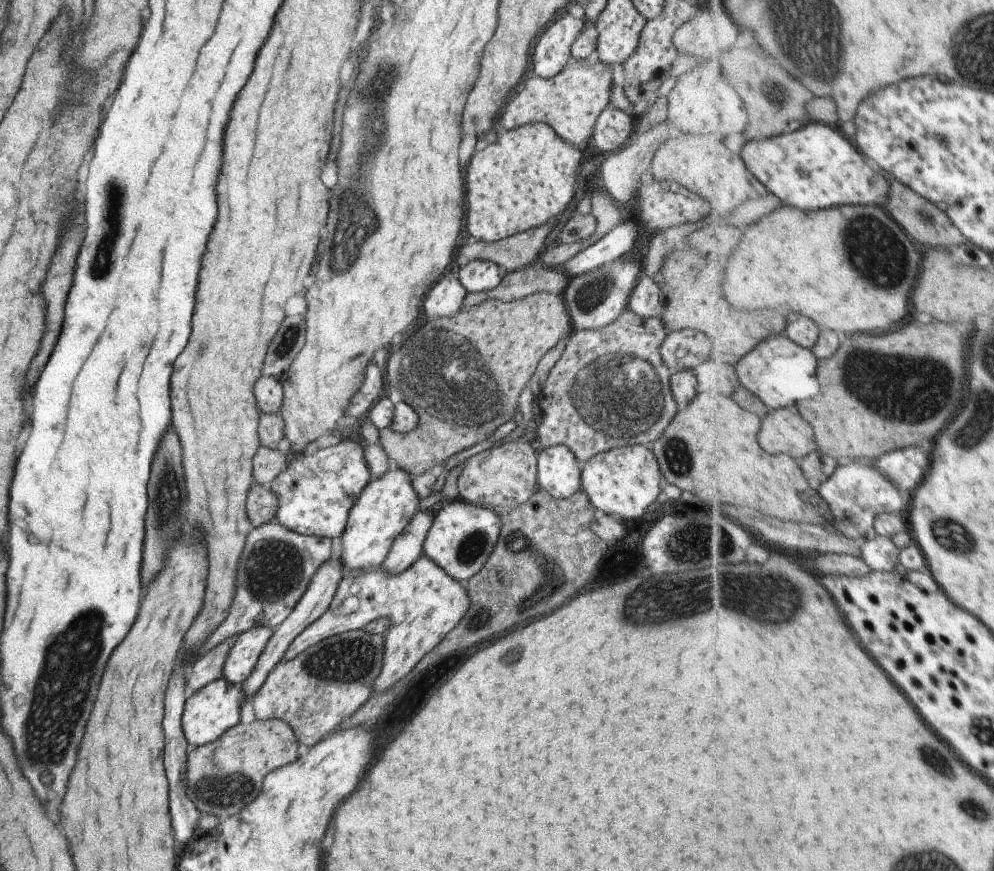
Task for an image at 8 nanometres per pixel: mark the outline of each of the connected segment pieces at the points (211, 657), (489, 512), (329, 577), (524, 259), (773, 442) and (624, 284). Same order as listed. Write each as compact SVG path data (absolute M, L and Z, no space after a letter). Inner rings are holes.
M233 634L227 640L223 640L221 644L217 644L215 648L207 650L202 654L188 669L188 676L186 678L187 685L191 691L199 690L205 684L213 682L215 679L221 679L223 676L223 662L227 658L229 648L233 646L233 642L241 636Z
M455 498L449 500L433 517L433 524L423 541L422 554L431 558L451 578L464 583L483 568L499 538L499 530L501 518L497 516L496 510Z
M332 555L327 562L323 562L323 564L315 570L315 574L311 576L311 580L309 580L305 592L295 603L291 614L289 614L281 624L274 627L273 634L271 634L271 638L267 640L263 652L261 652L259 658L257 658L257 662L255 662L251 674L249 674L247 678L244 678L243 682L239 683L239 686L241 686L241 692L243 692L245 698L251 698L251 696L255 694L255 690L258 690L259 686L264 684L263 680L265 680L267 674L271 672L271 668L273 668L277 662L282 660L285 650L289 648L289 644L291 644L291 641L295 636L297 636L306 626L309 626L309 624L311 624L316 618L319 618L319 615L323 614L323 611L327 610L327 607L331 604L331 600L335 594L339 581L345 575L344 573L345 570L341 568L339 556L336 555Z
M554 221L545 222L537 228L529 228L502 238L497 242L475 241L459 250L460 262L485 260L493 262L506 271L523 268L531 263L542 251L547 234L554 226Z
M794 408L771 410L763 420L759 442L763 442L767 452L789 455L796 461L797 458L803 460L818 448L813 426Z
M628 255L618 257L612 262L605 262L585 274L570 277L561 292L561 297L564 299L573 332L597 330L597 328L603 328L605 324L611 324L626 309L629 294L642 268L643 264L639 261L635 262L635 259Z

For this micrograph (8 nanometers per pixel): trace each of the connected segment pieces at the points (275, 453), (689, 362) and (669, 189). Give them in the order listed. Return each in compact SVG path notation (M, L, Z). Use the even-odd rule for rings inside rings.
M259 446L252 458L251 470L254 484L268 486L287 464L288 456L277 449L263 448Z
M671 330L660 344L663 364L672 373L699 366L709 356L709 340L693 330Z
M650 177L637 188L637 194L632 201L634 210L634 219L646 226L646 228L655 233L665 228L681 226L681 224L700 225L712 216L709 206L713 205L699 198L695 192L687 190L687 187L671 181L659 181Z

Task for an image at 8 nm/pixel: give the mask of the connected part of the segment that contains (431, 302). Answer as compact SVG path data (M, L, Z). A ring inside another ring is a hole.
M443 276L427 292L427 296L425 296L423 304L421 304L423 314L427 318L450 317L452 314L458 313L459 309L462 308L466 293L465 288L453 276L451 278Z

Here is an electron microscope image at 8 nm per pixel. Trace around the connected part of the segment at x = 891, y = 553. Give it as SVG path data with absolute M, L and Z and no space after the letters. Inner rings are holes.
M877 535L862 543L860 559L865 560L873 571L895 571L899 568L901 549L895 546L891 537Z

